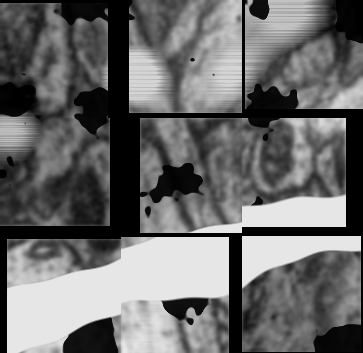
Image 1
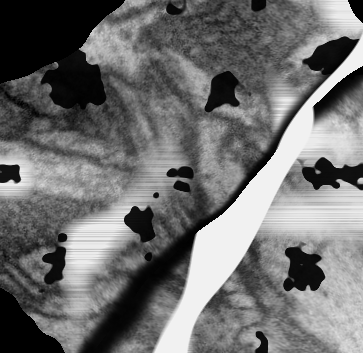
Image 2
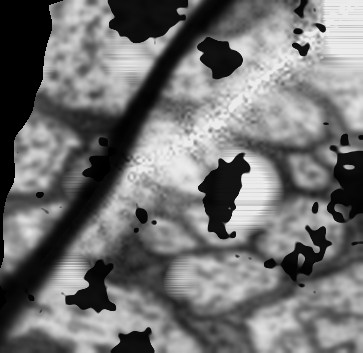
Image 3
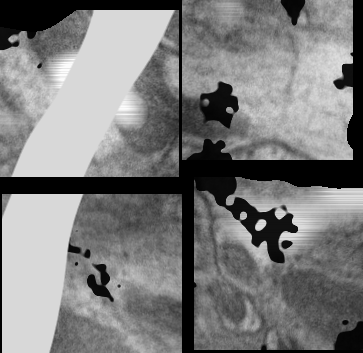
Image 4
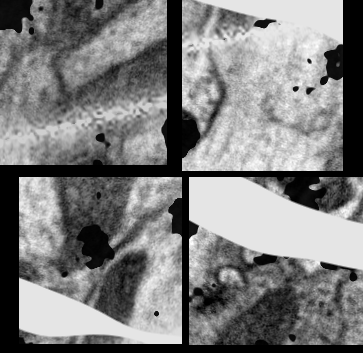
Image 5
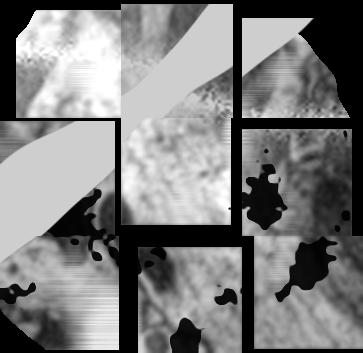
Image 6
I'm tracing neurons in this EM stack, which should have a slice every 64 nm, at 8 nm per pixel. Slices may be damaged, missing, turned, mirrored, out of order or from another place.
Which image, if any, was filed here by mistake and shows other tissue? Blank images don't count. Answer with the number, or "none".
3

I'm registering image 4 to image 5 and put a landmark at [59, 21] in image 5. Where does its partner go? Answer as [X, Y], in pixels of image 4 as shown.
[0, 132]

